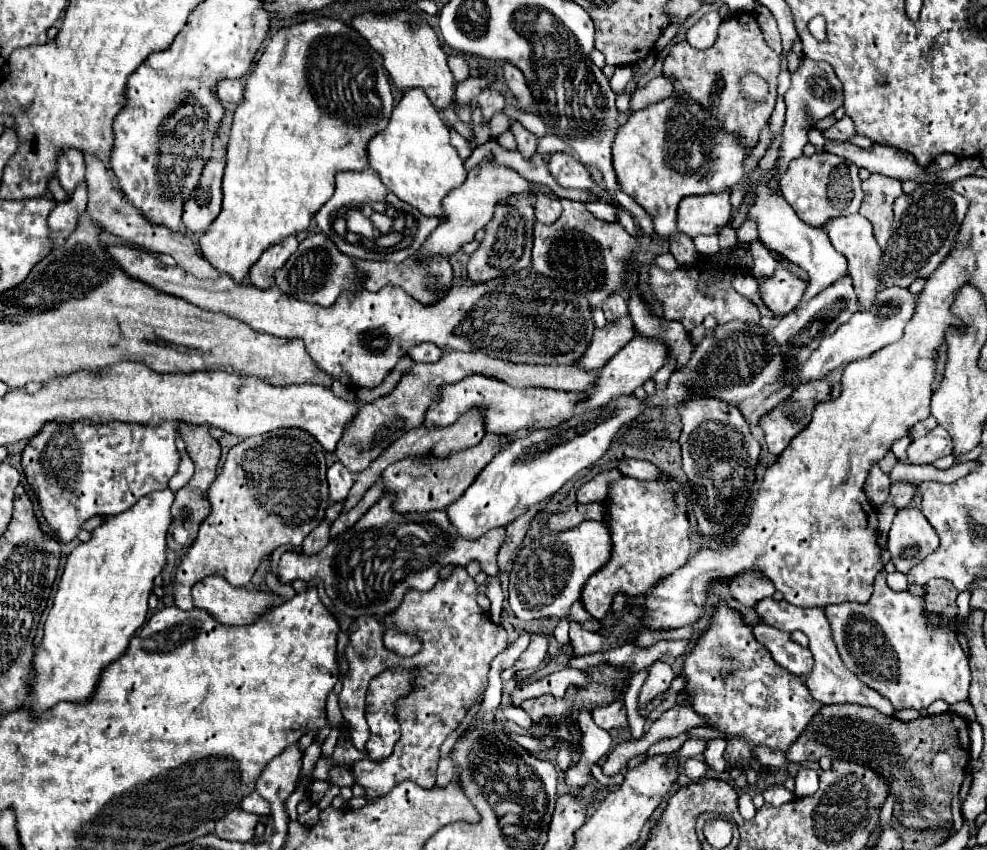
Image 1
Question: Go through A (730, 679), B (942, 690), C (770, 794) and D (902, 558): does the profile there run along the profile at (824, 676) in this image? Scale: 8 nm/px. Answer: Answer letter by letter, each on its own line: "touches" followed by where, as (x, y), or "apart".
A: touches (810, 692)
B: touches (849, 669)
C: apart
D: apart

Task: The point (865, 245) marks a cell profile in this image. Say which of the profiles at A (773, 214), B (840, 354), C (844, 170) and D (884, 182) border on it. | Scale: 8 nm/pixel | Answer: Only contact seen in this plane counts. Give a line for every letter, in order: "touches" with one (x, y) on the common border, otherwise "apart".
A: touches (836, 249)
B: touches (872, 304)
C: touches (838, 216)
D: touches (872, 230)

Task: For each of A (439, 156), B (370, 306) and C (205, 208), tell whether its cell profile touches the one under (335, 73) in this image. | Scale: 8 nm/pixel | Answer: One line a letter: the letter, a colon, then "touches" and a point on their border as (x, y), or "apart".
A: touches (375, 133)
B: touches (234, 277)
C: touches (221, 203)

